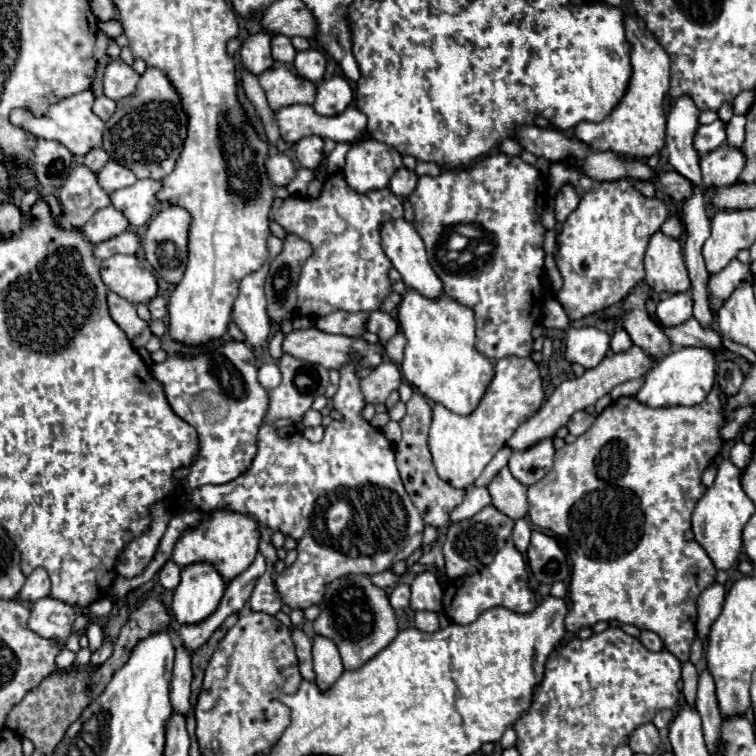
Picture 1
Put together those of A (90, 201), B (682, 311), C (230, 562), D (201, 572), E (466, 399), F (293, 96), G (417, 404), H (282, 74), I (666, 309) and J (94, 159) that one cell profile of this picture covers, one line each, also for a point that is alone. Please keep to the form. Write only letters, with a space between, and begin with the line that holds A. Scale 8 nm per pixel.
A
B I
C
D
E
F H
G
J

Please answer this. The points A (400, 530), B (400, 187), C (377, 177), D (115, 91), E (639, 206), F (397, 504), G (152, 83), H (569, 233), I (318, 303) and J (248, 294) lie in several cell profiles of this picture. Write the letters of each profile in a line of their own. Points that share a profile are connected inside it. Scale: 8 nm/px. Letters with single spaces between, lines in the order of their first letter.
A F
B
C
D
E H
G
I
J

